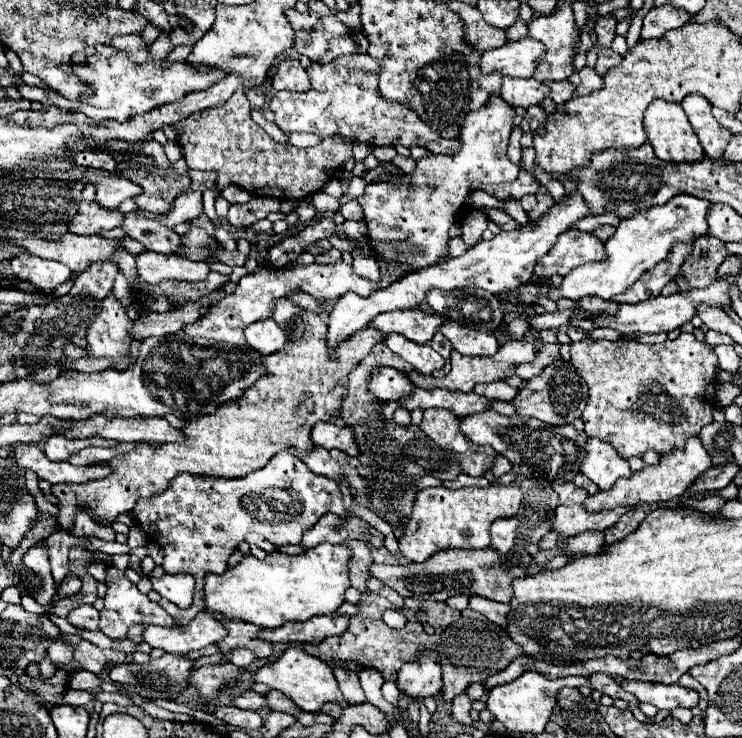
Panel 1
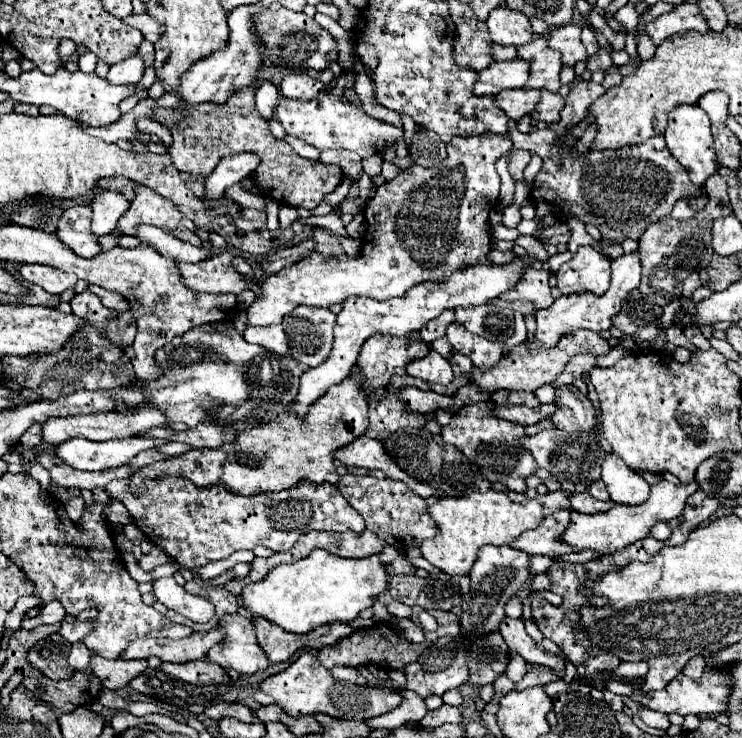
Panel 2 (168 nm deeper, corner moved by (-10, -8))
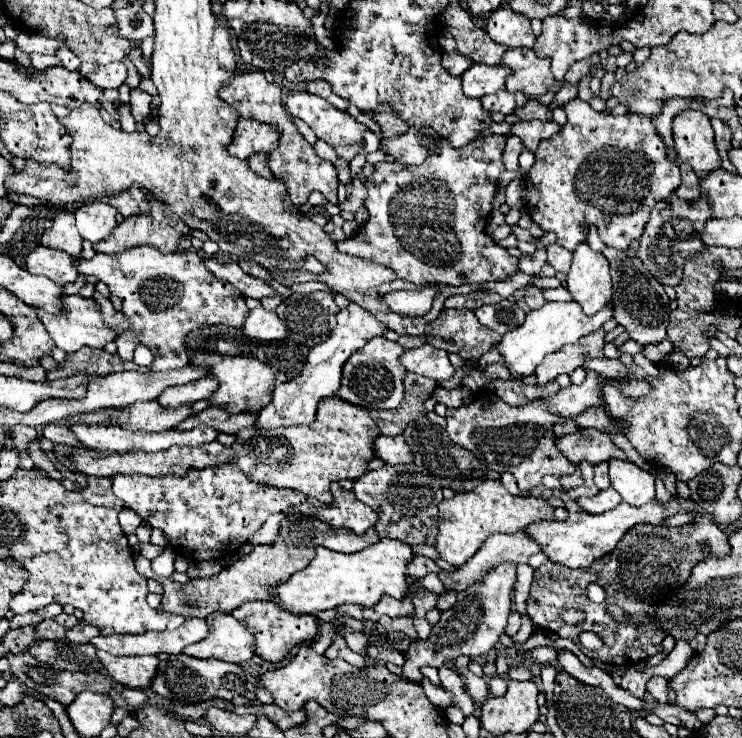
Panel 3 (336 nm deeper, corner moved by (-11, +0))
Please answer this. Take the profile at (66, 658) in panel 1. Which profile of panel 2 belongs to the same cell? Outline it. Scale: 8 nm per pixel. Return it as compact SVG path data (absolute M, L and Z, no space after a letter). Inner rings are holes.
M83 642L73 644L71 654L69 654L69 664L71 664L71 668L75 668L75 670L85 670L85 668L89 666L89 660L91 660L93 654L95 654L95 652L91 652Z

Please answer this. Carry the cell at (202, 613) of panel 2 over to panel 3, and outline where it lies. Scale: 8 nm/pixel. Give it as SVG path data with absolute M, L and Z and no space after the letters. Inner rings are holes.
M166 548L158 558L152 560L152 572L156 576L164 576L164 578L170 578L174 574L174 550L172 548Z

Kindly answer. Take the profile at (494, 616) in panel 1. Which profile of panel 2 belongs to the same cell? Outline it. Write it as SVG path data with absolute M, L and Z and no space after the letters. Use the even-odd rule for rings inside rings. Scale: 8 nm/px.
M505 618L503 624L499 624L499 632L505 638L509 650L513 654L519 654L525 658L525 662L529 664L537 664L543 668L549 668L553 672L565 672L565 660L549 650L545 650L543 646L539 646L527 632L521 620L513 620L513 618Z

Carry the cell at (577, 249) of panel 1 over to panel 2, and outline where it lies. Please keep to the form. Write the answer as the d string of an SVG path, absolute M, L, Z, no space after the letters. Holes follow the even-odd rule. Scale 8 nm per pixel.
M581 246L573 260L563 264L555 276L557 286L565 296L577 292L593 292L595 296L601 296L609 288L611 260L601 256L591 246Z

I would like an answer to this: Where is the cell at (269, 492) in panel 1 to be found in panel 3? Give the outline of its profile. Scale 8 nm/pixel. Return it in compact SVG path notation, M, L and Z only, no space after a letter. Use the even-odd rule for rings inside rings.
M222 464L216 468L202 468L186 472L184 476L112 476L112 492L118 496L128 508L138 512L138 516L150 524L152 528L158 528L166 534L170 548L188 558L188 560L216 560L228 552L238 550L252 534L256 534L262 524L272 514L304 514L314 516L326 524L332 524L334 528L348 528L356 534L364 534L370 526L376 524L378 516L372 508L358 502L350 490L344 490L338 482L332 484L332 496L334 500L330 504L320 504L316 498L304 496L298 490L292 488L276 488L276 486L264 486L258 482L252 482L244 476L242 470L234 468L232 464Z

